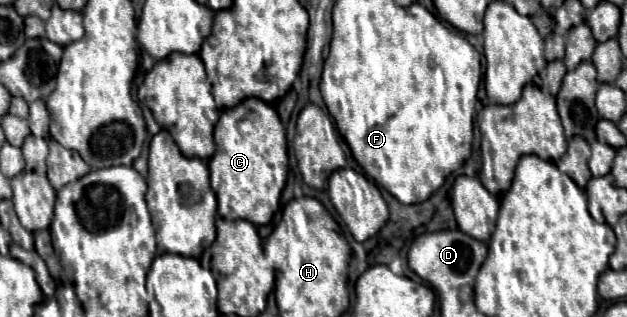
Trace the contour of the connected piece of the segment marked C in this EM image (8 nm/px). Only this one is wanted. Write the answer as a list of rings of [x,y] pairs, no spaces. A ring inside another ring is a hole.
[[[254,97],[234,109],[226,109],[214,127],[214,141],[216,153],[208,161],[208,169],[218,215],[228,221],[246,219],[254,225],[270,223],[280,209],[280,193],[288,173],[286,133],[276,109]]]

